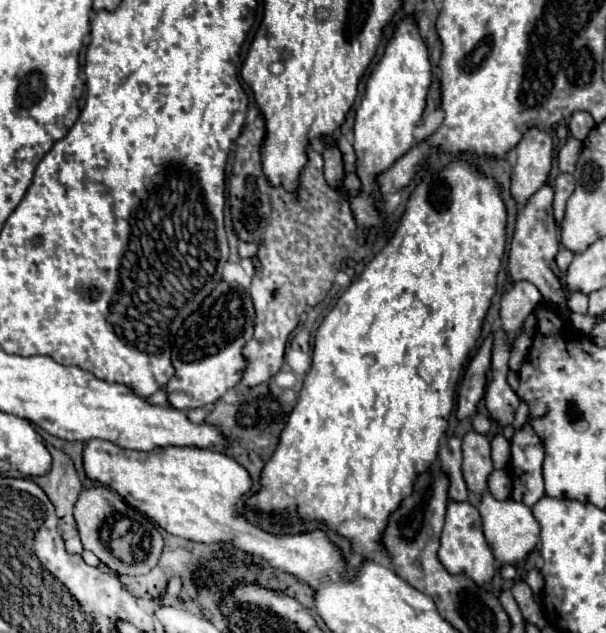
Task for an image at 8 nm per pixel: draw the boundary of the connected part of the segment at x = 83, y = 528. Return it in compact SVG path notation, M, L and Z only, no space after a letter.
M109 487L87 489L75 503L73 515L83 547L93 551L101 563L119 575L145 575L157 565L163 551L161 533L149 517L127 505L117 491Z

